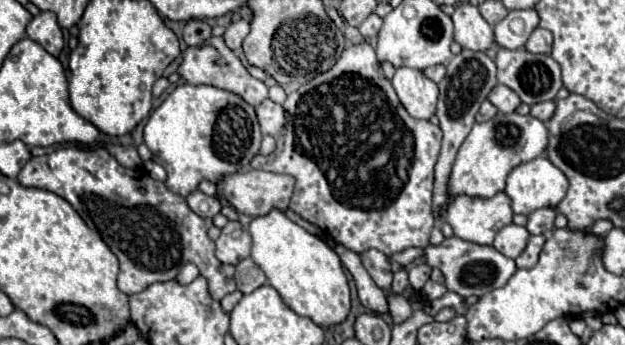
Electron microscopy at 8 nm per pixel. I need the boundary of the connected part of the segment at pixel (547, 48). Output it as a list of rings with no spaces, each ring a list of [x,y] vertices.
[[[535,29],[529,37],[529,41],[525,43],[525,49],[529,53],[551,53],[551,45],[553,45],[553,37],[547,29]]]

